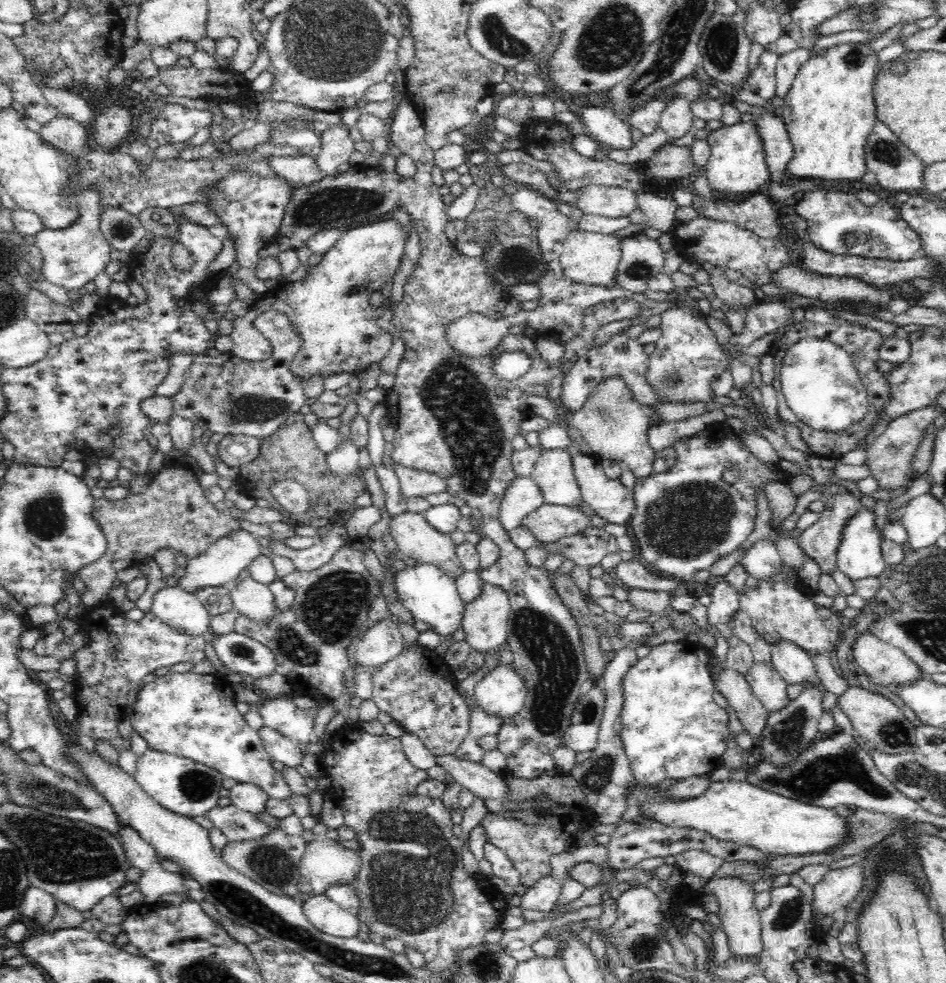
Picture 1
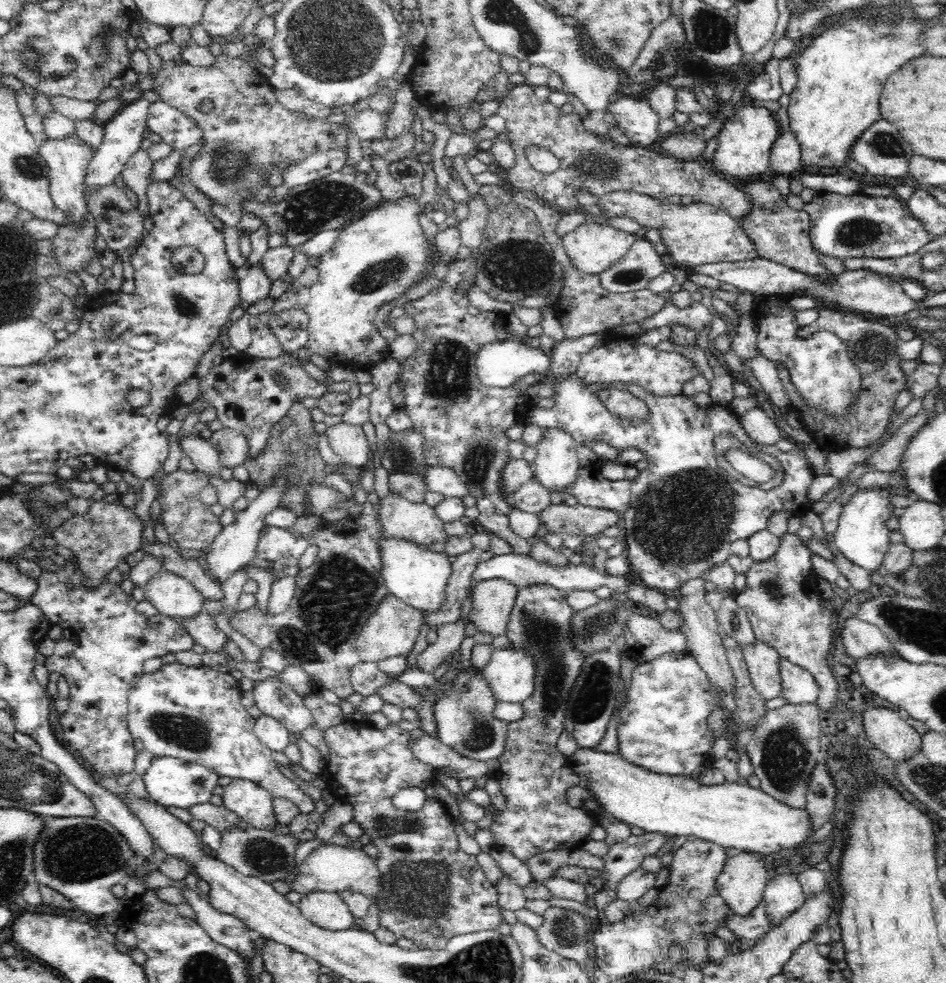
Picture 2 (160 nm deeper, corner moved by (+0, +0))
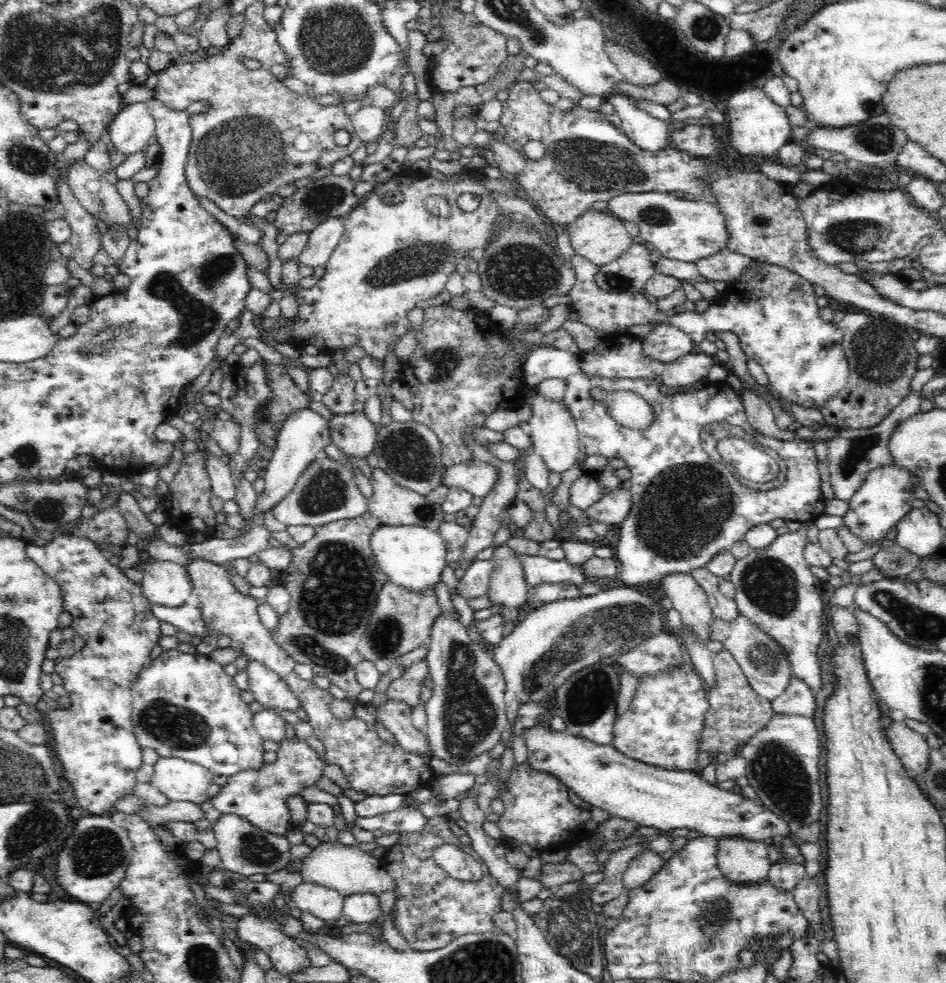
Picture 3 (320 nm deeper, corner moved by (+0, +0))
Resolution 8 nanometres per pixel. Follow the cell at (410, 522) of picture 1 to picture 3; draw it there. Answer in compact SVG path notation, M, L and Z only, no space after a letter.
M382 468L372 469L372 478L370 479L373 488L373 494L369 498L367 510L375 516L382 524L412 526L418 525L438 531L440 523L444 520L444 511L442 505L431 502L426 496L418 494L406 487L402 487L395 480L382 470Z

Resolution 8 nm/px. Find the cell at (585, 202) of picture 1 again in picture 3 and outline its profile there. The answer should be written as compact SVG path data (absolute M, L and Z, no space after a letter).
M664 192L629 193L607 200L607 212L620 220L635 222L644 245L654 247L662 257L680 262L698 262L728 250L730 236L726 219L718 205L710 200L678 199Z

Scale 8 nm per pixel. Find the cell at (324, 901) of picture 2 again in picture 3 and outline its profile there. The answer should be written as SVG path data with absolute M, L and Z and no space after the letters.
M302 881L291 892L291 906L325 920L328 928L342 917L344 897L332 888Z

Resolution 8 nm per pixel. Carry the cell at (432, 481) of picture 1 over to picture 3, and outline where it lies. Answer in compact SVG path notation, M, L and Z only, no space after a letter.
M474 459L473 463L446 467L442 474L441 484L447 484L449 489L456 487L470 491L472 496L483 499L498 480L500 480L500 471L494 465Z

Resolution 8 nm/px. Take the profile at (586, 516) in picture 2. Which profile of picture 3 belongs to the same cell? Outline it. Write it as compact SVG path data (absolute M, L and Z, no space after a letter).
M620 487L603 496L598 502L592 504L588 510L584 510L584 513L589 516L591 522L600 521L612 527L617 527L628 516L630 508L630 489Z

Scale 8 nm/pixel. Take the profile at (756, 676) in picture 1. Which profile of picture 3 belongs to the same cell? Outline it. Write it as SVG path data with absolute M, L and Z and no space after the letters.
M738 614L738 620L734 622L725 622L716 618L710 624L710 641L719 640L724 649L728 650L732 657L740 665L742 673L748 679L750 686L758 696L773 701L786 690L787 684L790 684L790 678L793 676L791 663L787 659L787 653L783 651L782 646L766 632L750 623L750 619Z

